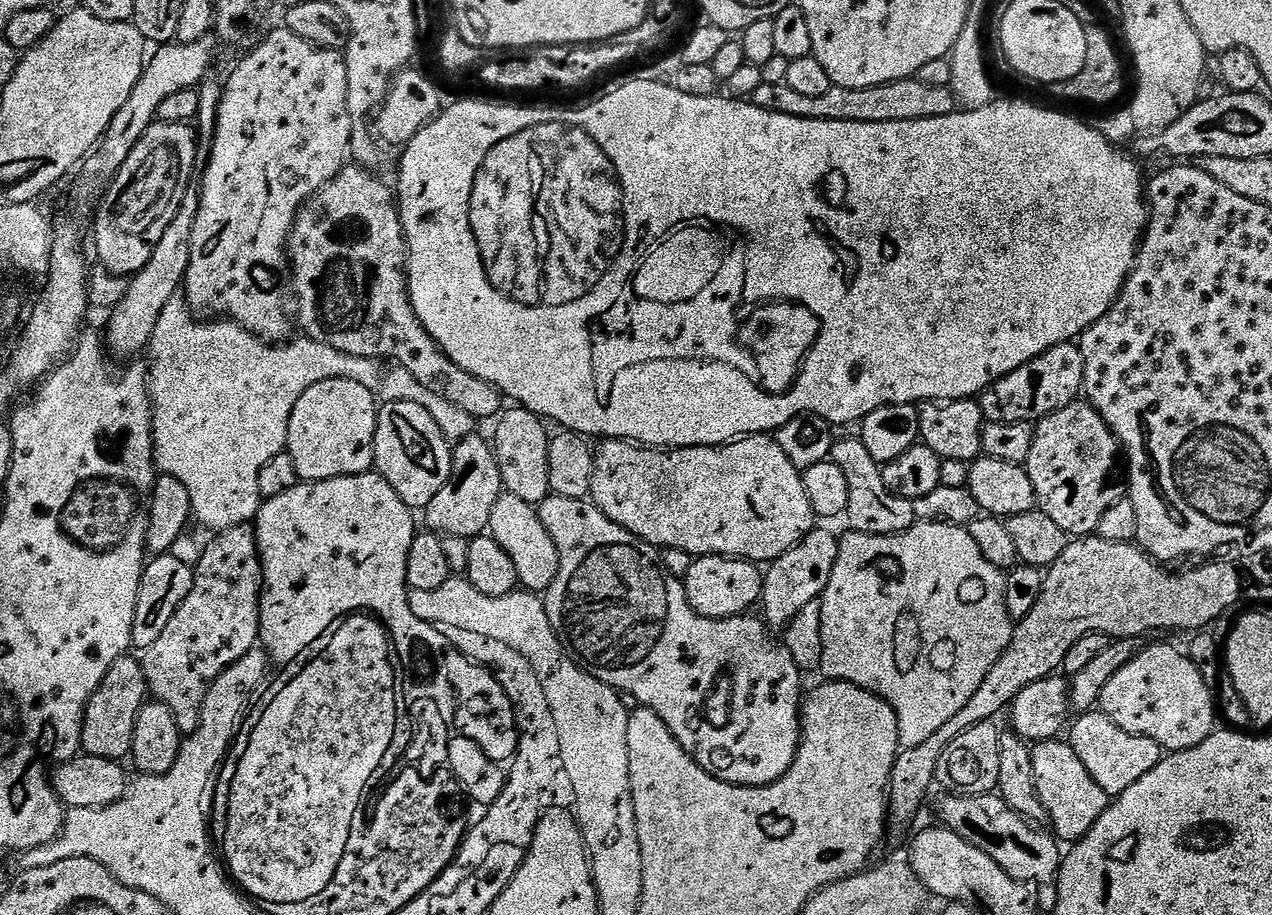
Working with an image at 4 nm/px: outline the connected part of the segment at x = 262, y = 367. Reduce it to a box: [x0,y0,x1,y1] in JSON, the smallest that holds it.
[148,294,477,533]

